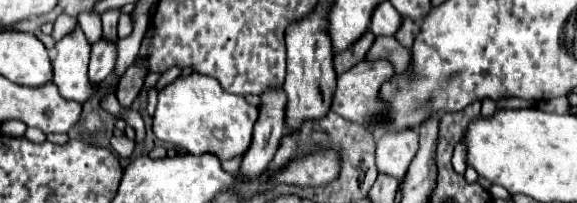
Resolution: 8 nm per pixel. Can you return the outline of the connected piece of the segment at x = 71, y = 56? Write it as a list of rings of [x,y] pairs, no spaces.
[[[77,25],[67,37],[55,43],[57,55],[53,57],[53,83],[59,87],[59,93],[65,99],[73,99],[85,103],[97,91],[97,85],[89,83],[87,67],[91,45]]]

